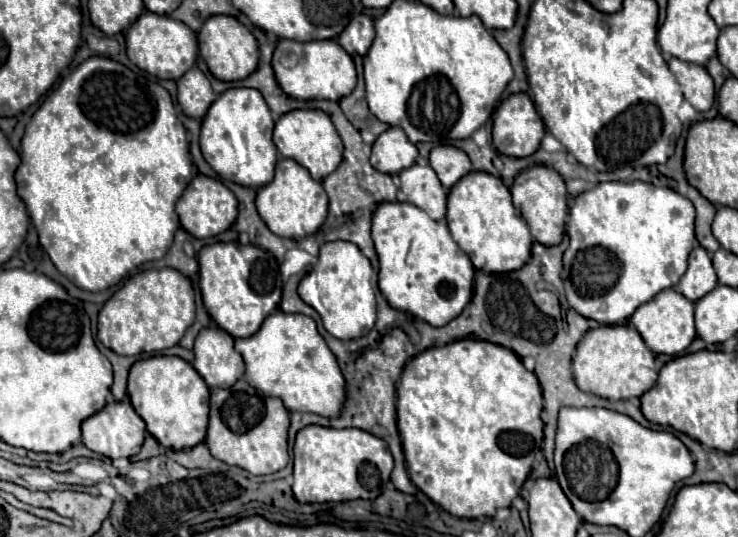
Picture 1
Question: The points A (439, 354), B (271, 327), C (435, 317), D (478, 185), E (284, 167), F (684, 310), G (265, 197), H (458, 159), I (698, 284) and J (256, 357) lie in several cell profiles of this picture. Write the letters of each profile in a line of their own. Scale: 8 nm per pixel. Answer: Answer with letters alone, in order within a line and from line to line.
A
B J
C
D
E G
F
H
I

